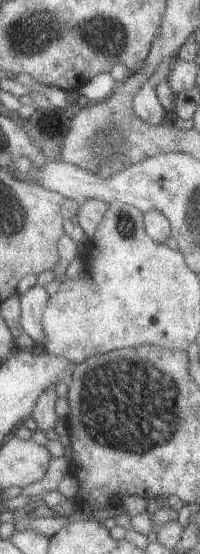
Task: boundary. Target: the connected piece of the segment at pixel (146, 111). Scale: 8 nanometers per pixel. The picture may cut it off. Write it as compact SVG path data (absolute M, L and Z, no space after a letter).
M164 65L157 67L157 70L148 78L148 81L132 97L133 112L146 123L158 124L164 117L166 111L156 97L155 87L160 81L167 79L168 72Z

